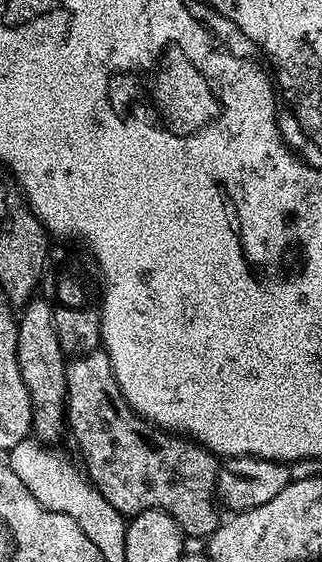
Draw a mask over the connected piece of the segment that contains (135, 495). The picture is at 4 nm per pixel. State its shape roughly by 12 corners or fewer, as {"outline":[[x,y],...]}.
{"outline":[[105,349],[67,361],[66,421],[116,512],[216,532],[219,459],[124,400]]}

